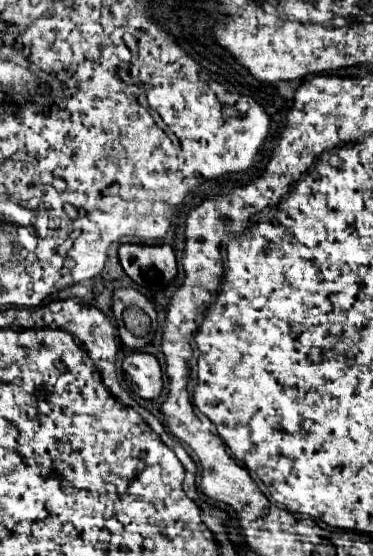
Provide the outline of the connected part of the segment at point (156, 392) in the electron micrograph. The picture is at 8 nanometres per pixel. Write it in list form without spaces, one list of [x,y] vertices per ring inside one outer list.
[[[134,352],[124,358],[122,368],[132,382],[132,392],[138,394],[140,398],[154,400],[160,396],[164,378],[162,378],[162,368],[158,360],[152,354],[146,352]]]

